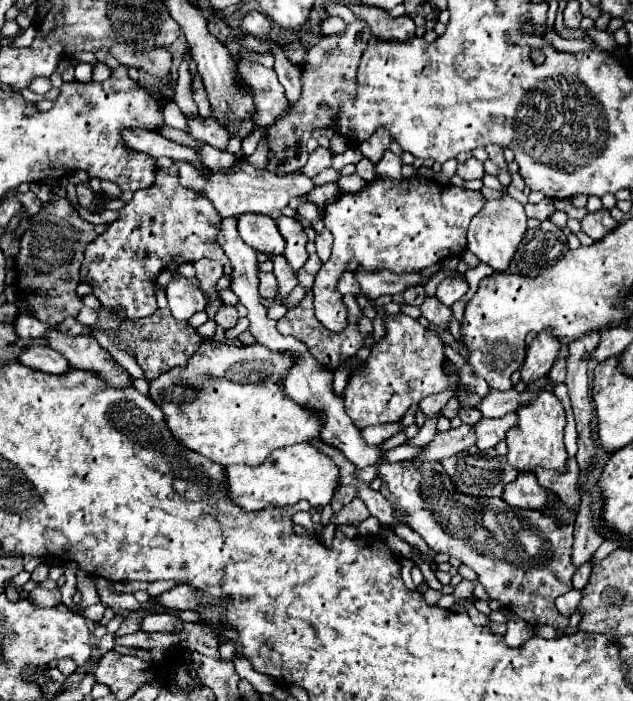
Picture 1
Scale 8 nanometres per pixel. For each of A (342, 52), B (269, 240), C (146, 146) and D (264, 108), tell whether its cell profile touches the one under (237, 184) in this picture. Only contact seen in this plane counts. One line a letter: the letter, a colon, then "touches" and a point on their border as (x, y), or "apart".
A: touches (281, 174)
B: touches (253, 212)
C: touches (194, 168)
D: apart

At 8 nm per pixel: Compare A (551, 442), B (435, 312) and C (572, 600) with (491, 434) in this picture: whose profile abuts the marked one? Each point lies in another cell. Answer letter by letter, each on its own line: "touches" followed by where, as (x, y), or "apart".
A: touches (514, 426)
B: apart
C: apart

